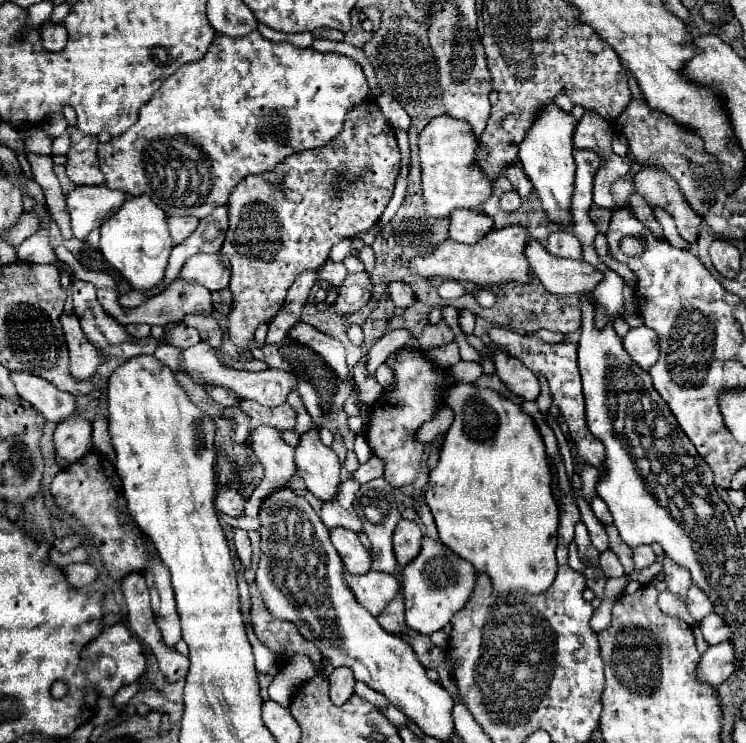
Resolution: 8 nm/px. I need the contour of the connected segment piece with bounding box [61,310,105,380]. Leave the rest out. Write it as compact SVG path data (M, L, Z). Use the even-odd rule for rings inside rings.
M73 310L63 312L61 324L63 324L63 330L65 330L69 354L71 354L71 374L73 374L73 378L77 378L77 380L89 378L91 374L95 374L99 364L105 362L105 358L87 340L85 332L81 330L79 316Z

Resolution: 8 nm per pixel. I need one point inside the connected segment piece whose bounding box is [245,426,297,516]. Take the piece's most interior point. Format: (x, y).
(278, 458)

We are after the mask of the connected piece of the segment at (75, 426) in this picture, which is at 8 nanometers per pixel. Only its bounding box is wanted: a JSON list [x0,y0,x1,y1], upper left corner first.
[55,416,93,462]

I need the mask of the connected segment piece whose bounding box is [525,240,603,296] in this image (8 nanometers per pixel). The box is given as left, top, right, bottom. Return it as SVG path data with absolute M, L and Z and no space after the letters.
M531 240L525 248L531 270L551 294L591 294L603 280L603 272L581 260L551 256L539 242Z

